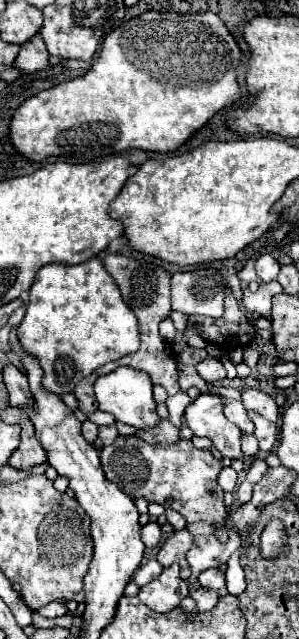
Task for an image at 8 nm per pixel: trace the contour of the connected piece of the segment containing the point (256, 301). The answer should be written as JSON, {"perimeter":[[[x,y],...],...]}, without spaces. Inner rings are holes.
{"perimeter":[[[269,282],[269,284],[259,284],[259,288],[255,292],[251,292],[249,288],[243,290],[243,306],[249,312],[257,312],[263,318],[271,318],[271,298],[275,294],[281,294],[283,288],[279,282]]]}

